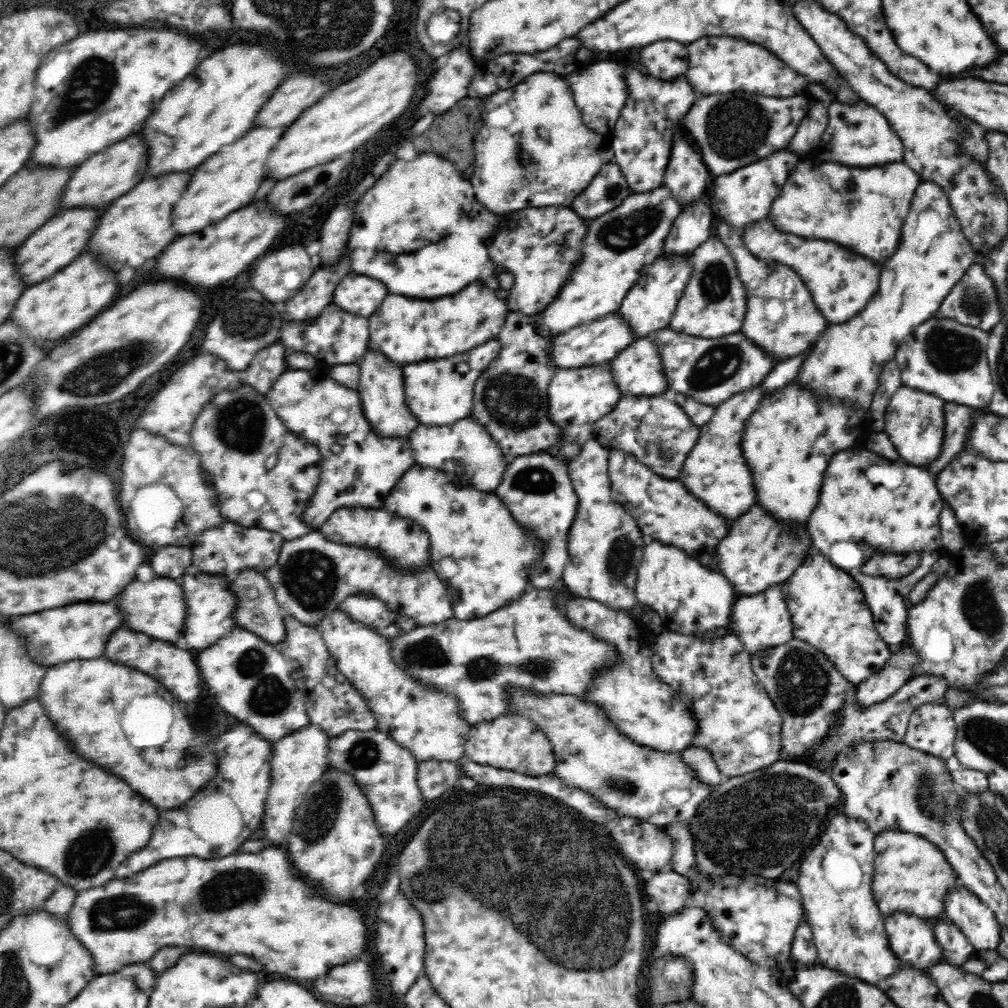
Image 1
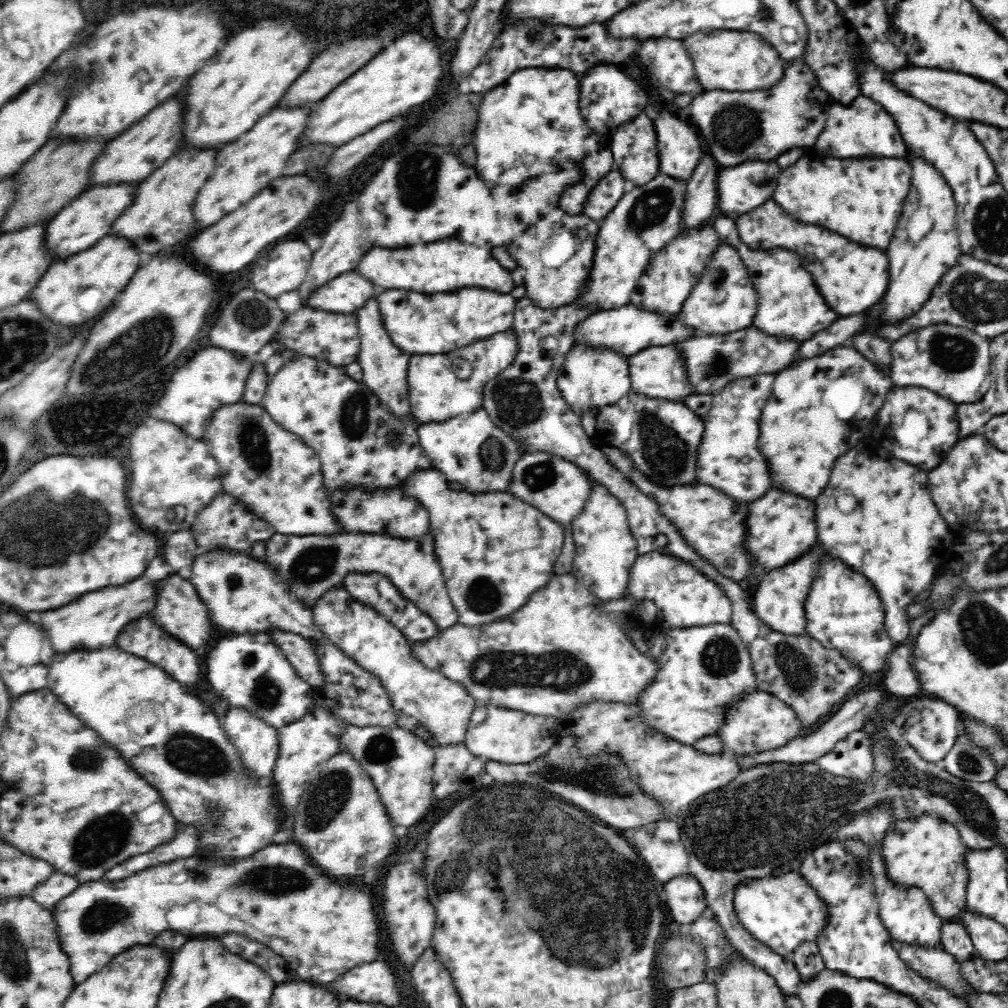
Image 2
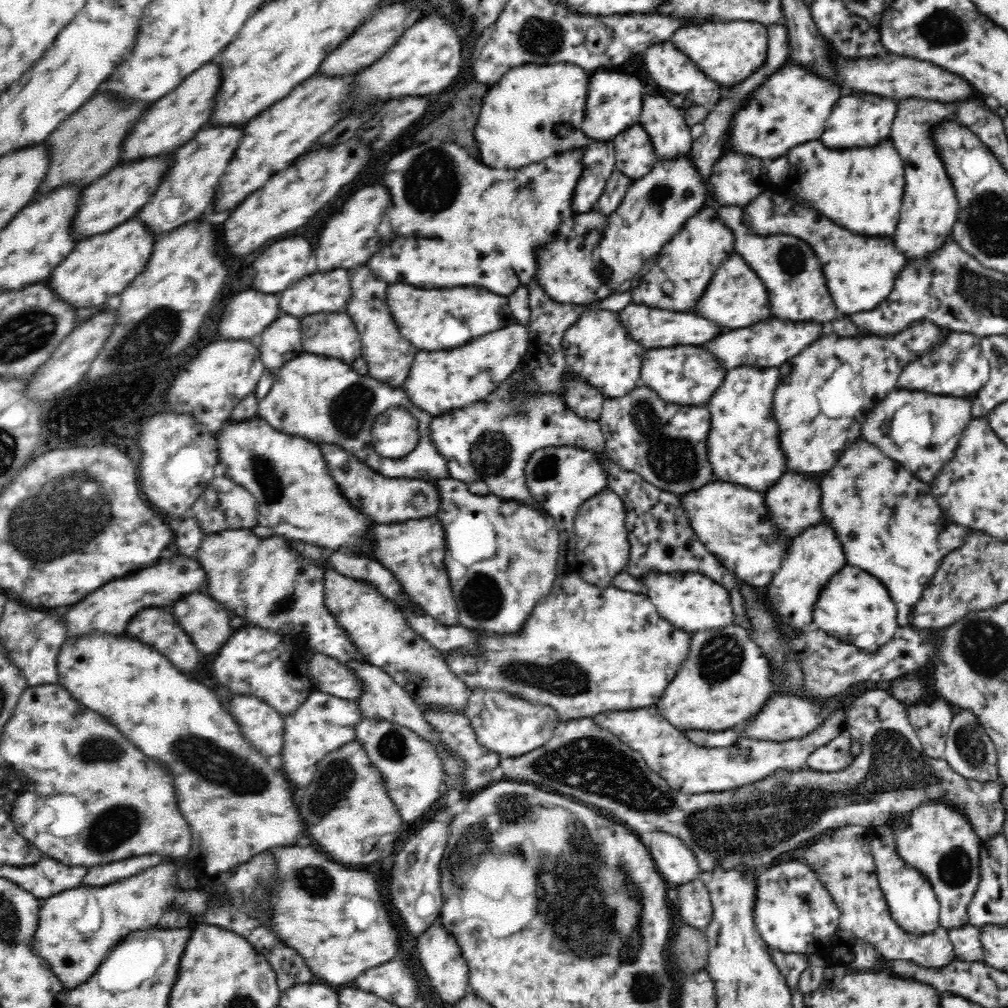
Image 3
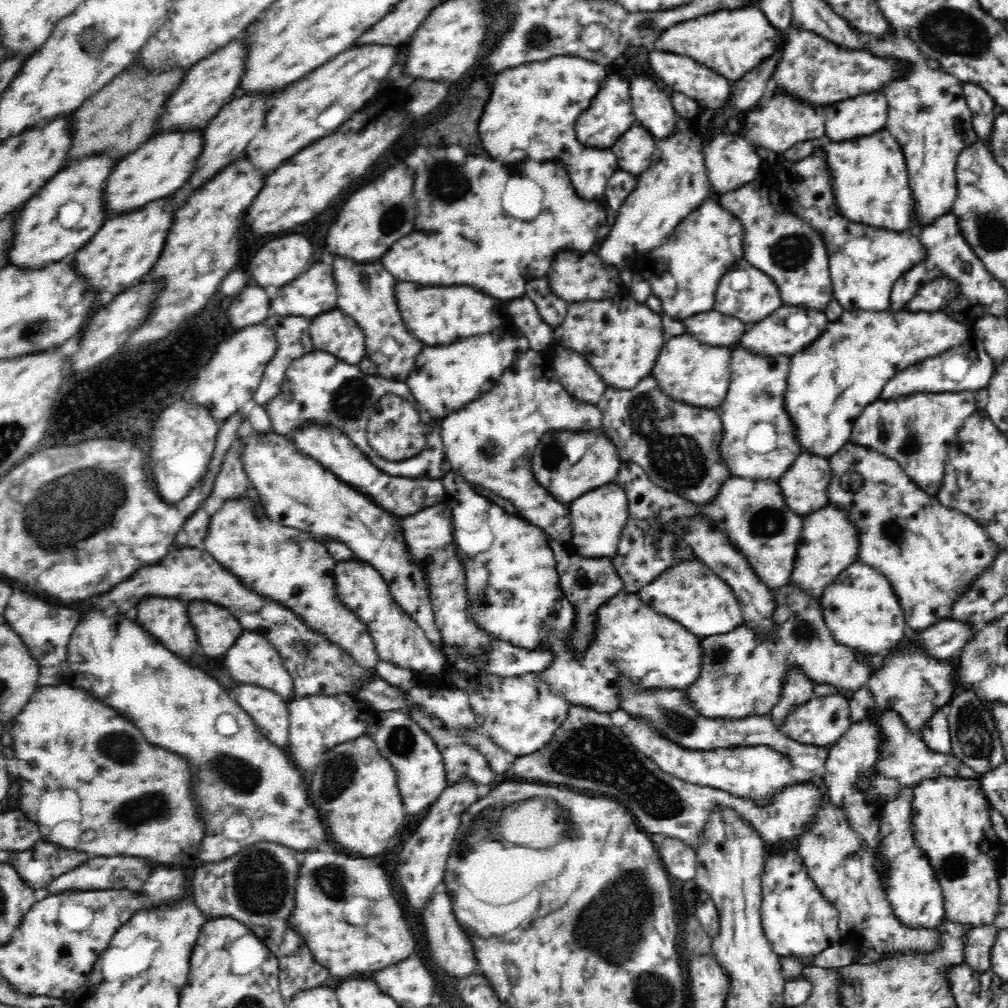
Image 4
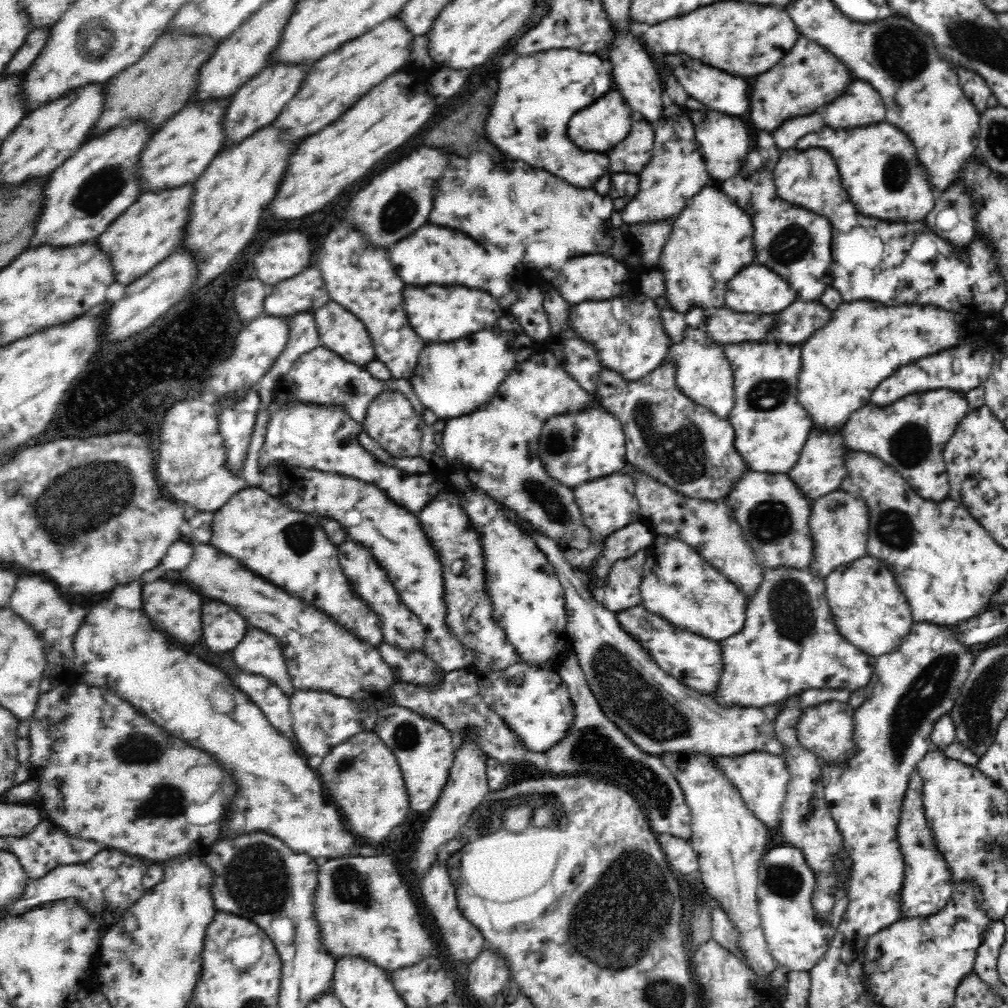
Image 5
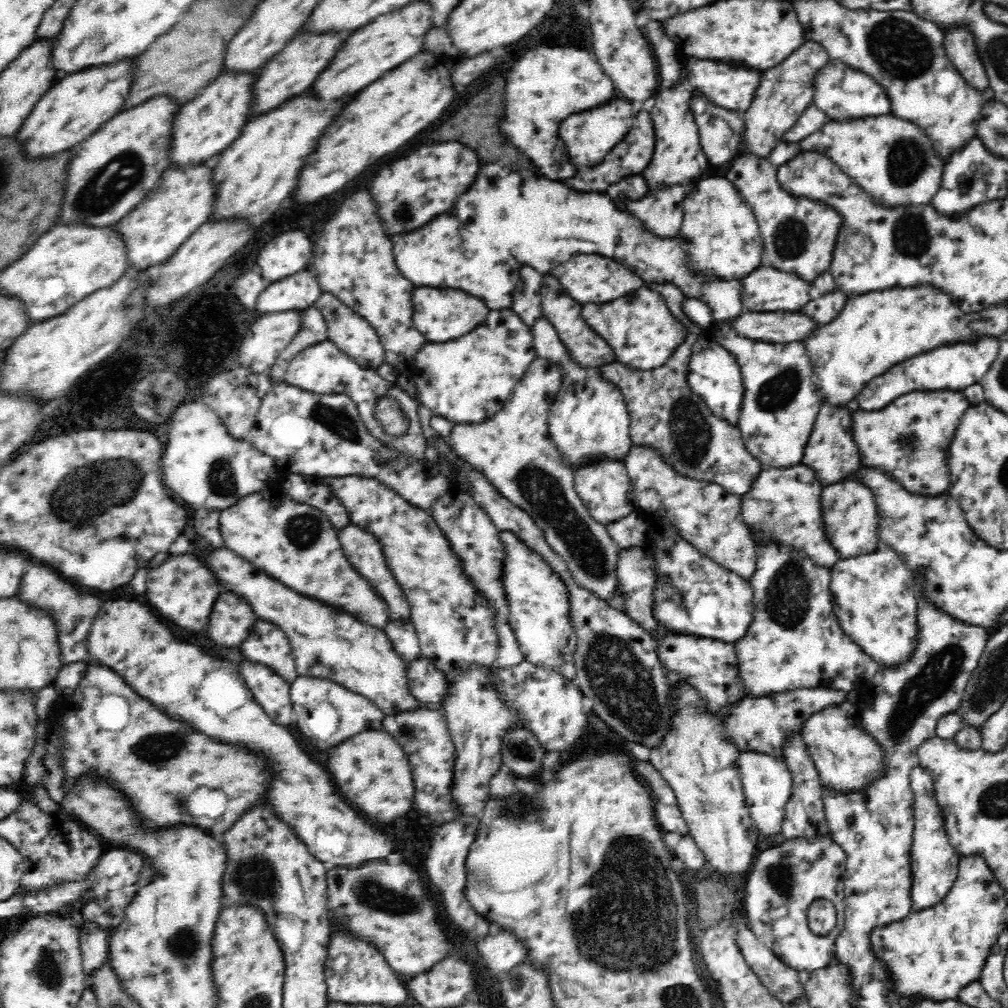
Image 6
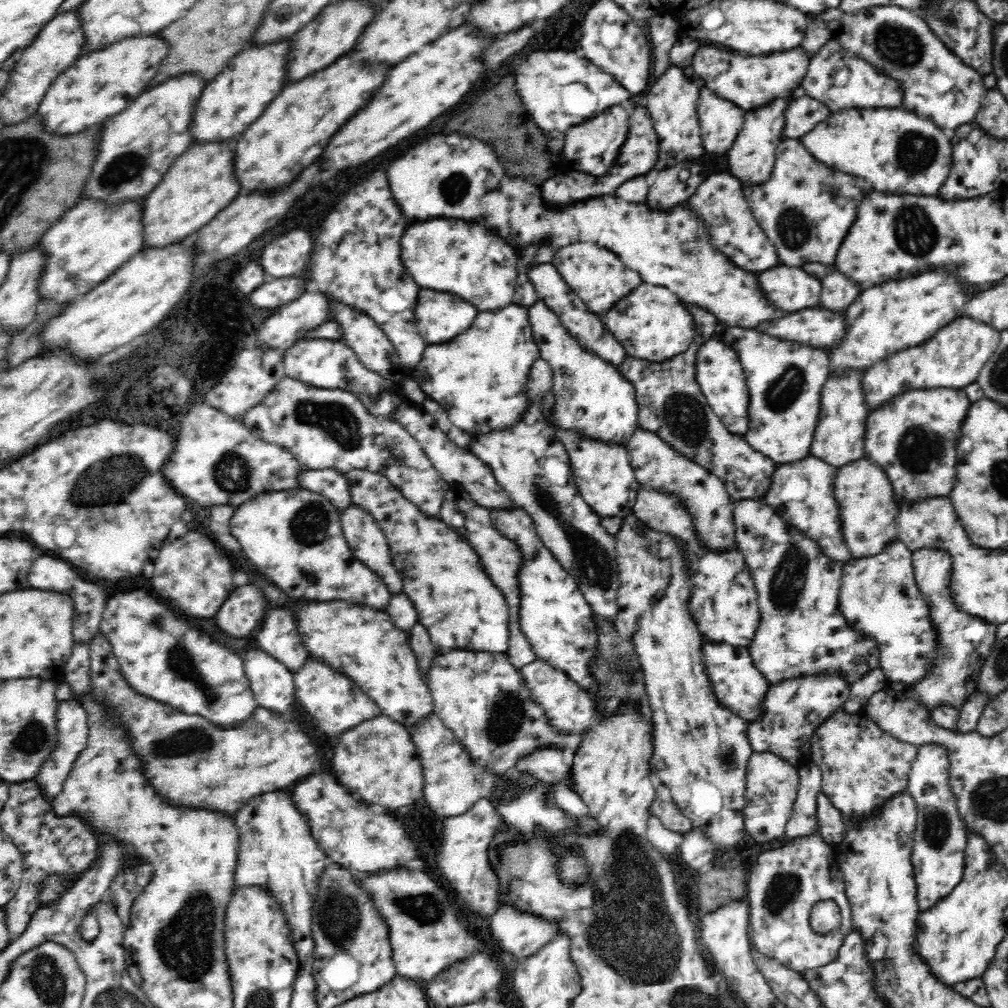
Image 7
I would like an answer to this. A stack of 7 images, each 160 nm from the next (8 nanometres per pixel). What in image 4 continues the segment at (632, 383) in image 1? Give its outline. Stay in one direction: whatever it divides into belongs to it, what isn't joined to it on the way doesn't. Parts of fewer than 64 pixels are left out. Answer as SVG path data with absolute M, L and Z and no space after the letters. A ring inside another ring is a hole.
M684 332L666 341L651 374L670 397L692 406L717 410L731 382L730 355L731 348L709 345Z

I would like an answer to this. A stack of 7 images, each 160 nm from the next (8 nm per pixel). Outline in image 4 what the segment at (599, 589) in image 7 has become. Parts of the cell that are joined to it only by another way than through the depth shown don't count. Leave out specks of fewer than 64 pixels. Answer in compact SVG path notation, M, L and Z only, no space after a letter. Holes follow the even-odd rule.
M528 349L516 359L498 380L498 384L486 392L482 398L469 402L461 408L445 416L442 420L442 440L444 452L450 460L451 468L472 485L482 486L501 499L508 500L518 510L518 516L530 525L538 527L550 540L558 541L573 550L572 540L575 538L571 508L560 502L542 485L531 468L531 454L544 431L552 429L597 429L602 425L602 405L577 399L560 383L554 370L554 359L548 351Z

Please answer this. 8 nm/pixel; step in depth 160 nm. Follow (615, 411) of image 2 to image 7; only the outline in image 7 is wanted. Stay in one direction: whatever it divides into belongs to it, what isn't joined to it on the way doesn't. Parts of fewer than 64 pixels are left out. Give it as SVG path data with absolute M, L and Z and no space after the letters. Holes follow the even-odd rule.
M686 305L694 317L696 334L692 344L682 354L662 362L627 355L618 364L620 373L630 379L636 389L638 426L658 434L682 455L716 475L725 484L731 499L762 499L772 486L772 476L778 464L756 452L744 437L730 434L708 404L696 380L696 354L706 340L715 336L718 318L698 305Z

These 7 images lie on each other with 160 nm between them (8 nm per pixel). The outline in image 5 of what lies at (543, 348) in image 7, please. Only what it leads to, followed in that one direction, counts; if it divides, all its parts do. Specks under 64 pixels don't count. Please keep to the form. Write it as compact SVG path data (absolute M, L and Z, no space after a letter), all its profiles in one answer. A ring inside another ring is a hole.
M594 392L588 393L591 395L589 405L577 411L551 416L547 420L538 446L538 457L544 461L548 473L572 488L588 479L620 471L627 463L622 421L600 403Z

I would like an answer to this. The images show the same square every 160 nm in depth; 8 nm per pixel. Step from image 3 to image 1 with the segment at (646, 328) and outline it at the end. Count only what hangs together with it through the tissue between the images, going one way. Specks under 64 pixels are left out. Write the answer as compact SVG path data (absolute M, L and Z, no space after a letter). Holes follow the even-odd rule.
M616 311L558 334L552 346L552 359L556 363L556 368L608 363L639 339L640 333L636 333L624 319L624 315Z

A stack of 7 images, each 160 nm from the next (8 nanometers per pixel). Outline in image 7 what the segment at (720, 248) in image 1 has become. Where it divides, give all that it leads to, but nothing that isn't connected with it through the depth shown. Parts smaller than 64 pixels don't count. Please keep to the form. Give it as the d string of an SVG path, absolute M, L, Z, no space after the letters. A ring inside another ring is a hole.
M780 264L758 274L758 278L770 301L786 314L820 305L822 281L801 267Z

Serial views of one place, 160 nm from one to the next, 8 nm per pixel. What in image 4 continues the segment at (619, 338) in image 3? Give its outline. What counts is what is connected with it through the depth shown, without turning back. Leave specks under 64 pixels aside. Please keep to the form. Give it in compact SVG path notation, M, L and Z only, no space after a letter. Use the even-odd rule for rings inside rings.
M620 292L610 299L569 303L564 320L555 327L556 345L582 353L592 367L602 375L606 386L626 390L650 376L660 351L666 344L662 336L664 326L658 311L638 302L632 296L620 296Z

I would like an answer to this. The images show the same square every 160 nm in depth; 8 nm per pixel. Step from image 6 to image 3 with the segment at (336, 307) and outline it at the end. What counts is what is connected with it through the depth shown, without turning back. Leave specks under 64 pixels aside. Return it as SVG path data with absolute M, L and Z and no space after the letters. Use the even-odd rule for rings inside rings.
M319 313L326 318L302 318L306 328L302 328L306 334L303 334L305 352L326 355L327 357L337 358L349 365L357 358L361 357L361 338L356 328L356 323L344 313Z

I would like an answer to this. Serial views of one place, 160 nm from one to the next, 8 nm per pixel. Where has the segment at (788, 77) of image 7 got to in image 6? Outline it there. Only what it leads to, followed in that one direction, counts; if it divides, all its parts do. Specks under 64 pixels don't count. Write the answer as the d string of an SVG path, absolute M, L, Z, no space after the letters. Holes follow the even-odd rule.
M690 58L686 64L688 76L696 88L700 88L711 101L725 109L742 112L748 110L748 107L754 100L754 94L760 88L764 78L764 71L757 68L740 68L732 64L722 64L716 60L700 60L700 58Z

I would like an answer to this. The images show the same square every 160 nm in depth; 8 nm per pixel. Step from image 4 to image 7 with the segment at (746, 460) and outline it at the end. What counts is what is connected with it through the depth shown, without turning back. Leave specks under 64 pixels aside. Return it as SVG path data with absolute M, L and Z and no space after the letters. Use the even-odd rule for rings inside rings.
M727 324L716 326L714 338L736 352L746 377L750 393L748 416L750 416L750 428L752 428L744 436L748 444L752 447L756 446L756 450L760 450L777 464L786 464L786 462L808 456L820 418L821 390L825 378L829 375L828 352L825 349L798 342L796 339L783 339L766 331L731 327Z

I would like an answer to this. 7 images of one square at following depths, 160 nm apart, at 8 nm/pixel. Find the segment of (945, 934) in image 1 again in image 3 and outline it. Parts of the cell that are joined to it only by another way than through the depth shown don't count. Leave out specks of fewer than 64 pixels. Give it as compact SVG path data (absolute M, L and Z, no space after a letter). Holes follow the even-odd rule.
M968 924L962 927L948 929L950 941L954 947L956 958L961 961L984 961L984 947L980 940L980 927Z

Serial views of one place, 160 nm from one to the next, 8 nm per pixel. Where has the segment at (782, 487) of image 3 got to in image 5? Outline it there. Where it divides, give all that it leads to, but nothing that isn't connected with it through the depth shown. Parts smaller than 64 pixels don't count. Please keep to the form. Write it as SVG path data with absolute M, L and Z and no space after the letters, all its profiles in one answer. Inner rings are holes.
M814 428L810 432L810 436L808 436L803 448L800 458L788 474L792 476L796 485L807 495L806 498L816 500L816 498L820 498L824 494L829 494L830 491L840 489L846 476L848 476L846 462L848 454L852 451L844 442L841 428Z

